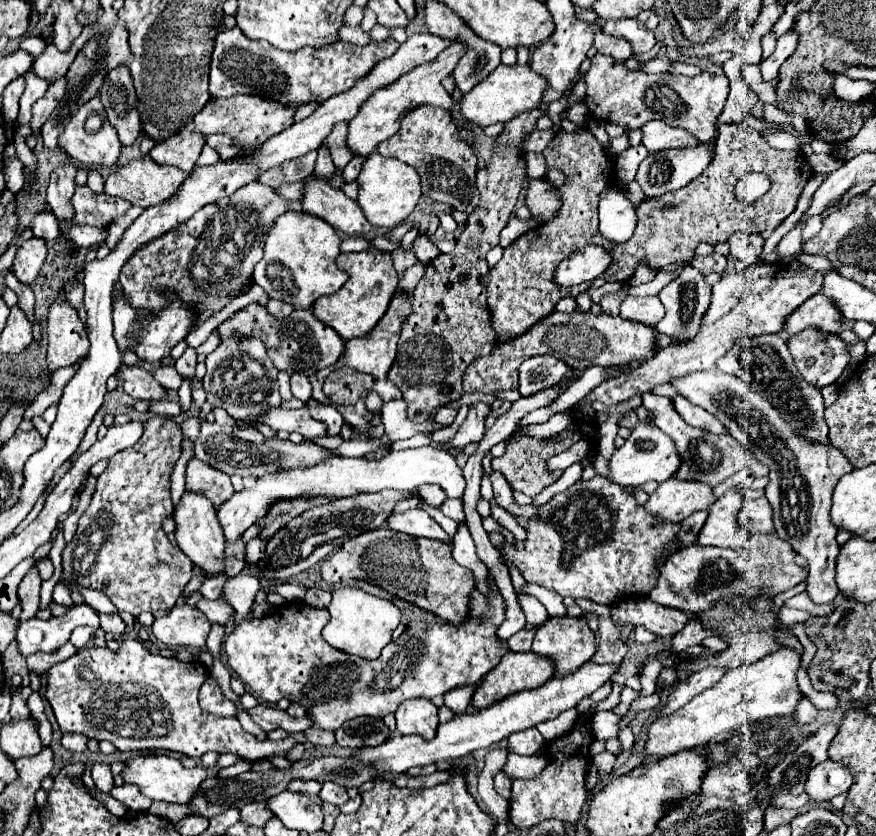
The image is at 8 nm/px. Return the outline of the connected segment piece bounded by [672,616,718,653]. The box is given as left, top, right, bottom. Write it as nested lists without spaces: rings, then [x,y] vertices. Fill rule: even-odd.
[[[691,616],[686,626],[672,638],[672,649],[680,653],[688,647],[699,645],[707,637],[716,636],[713,630],[704,630],[696,616]]]

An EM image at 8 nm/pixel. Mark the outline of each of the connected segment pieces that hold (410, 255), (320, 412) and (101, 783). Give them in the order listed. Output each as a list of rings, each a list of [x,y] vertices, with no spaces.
[[[401,247],[391,252],[391,255],[393,257],[393,265],[397,271],[399,280],[402,279],[402,276],[404,275],[403,272],[406,268],[413,266],[418,261],[414,252],[405,251]]]
[[[308,400],[307,408],[310,410],[312,418],[322,420],[328,426],[328,436],[340,434],[340,428],[342,428],[344,420],[332,404],[324,404],[324,402],[318,402],[318,400]]]
[[[94,764],[94,766],[92,766],[92,778],[94,778],[96,786],[98,786],[102,792],[110,792],[112,786],[114,786],[112,772],[110,772],[110,766],[108,766],[108,764]]]

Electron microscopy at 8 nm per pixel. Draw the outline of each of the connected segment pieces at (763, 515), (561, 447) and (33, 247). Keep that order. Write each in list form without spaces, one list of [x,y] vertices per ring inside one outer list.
[[[766,498],[758,500],[746,500],[740,510],[740,524],[746,528],[748,534],[768,534],[774,532],[774,520],[772,520],[772,506]]]
[[[588,424],[588,426],[584,426],[582,430],[575,432],[572,438],[566,438],[566,440],[562,440],[562,442],[558,442],[558,444],[550,444],[550,442],[536,440],[536,438],[526,438],[526,436],[522,436],[522,438],[512,438],[512,440],[508,442],[508,446],[506,446],[504,456],[492,458],[492,468],[498,470],[498,472],[502,472],[504,478],[508,480],[508,484],[510,484],[514,490],[524,492],[524,494],[530,496],[530,498],[536,498],[546,486],[554,484],[554,482],[562,476],[562,470],[554,470],[554,472],[548,470],[548,468],[546,468],[546,460],[548,460],[550,456],[556,456],[556,454],[568,450],[578,438],[586,438],[586,440],[590,440],[590,443],[597,443],[597,437],[597,426]]]
[[[30,238],[20,246],[12,270],[16,272],[20,282],[32,284],[40,276],[44,260],[46,260],[46,242],[40,238]]]

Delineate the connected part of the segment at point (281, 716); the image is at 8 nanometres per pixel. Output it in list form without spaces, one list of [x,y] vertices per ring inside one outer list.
[[[264,704],[254,706],[252,710],[248,710],[248,714],[264,732],[278,730],[278,728],[282,728],[286,732],[304,732],[306,728],[312,726],[312,720],[308,716],[292,718],[286,712],[272,708],[272,706],[264,706]]]

